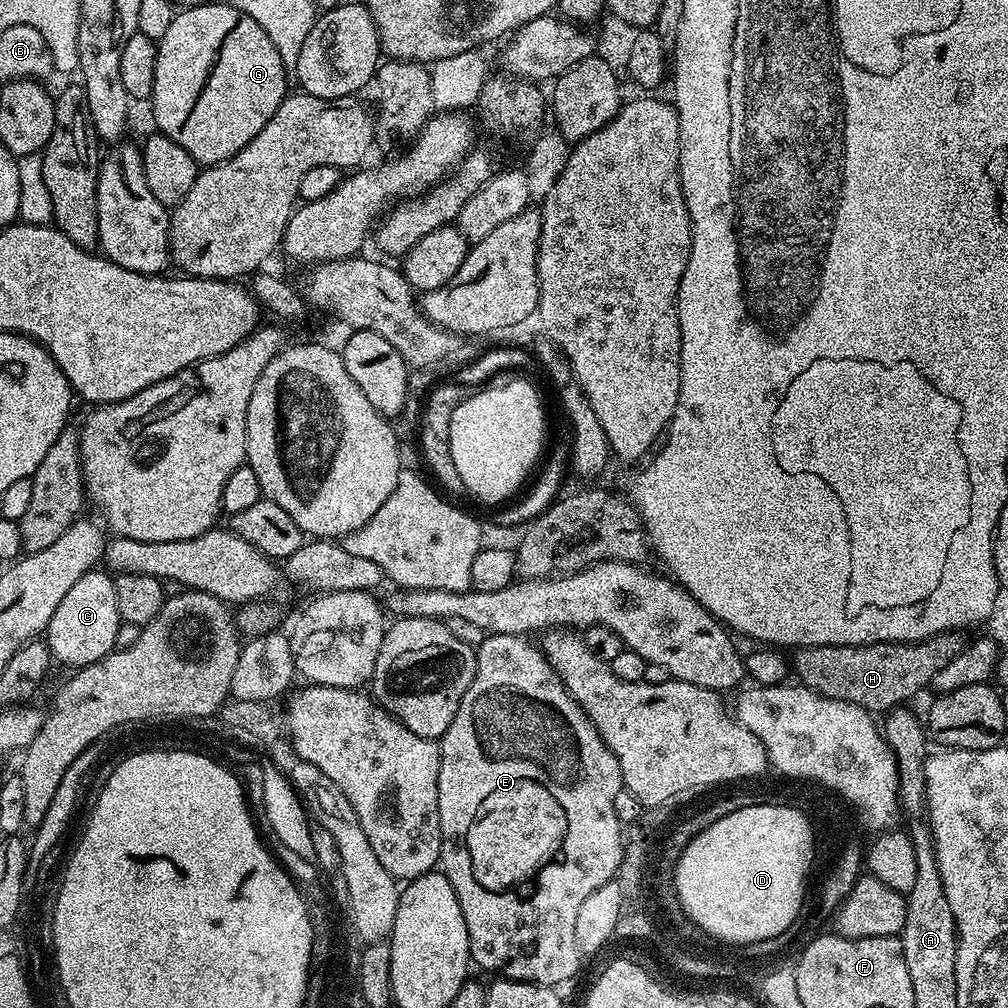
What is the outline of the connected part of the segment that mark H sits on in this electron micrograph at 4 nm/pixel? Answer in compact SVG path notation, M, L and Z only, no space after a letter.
M959 631L945 632L942 636L931 636L925 640L918 640L914 644L851 644L850 646L810 646L797 648L790 668L795 679L804 687L814 690L820 696L844 700L848 704L857 704L873 714L884 714L889 710L908 702L911 696L916 696L925 687L931 685L934 674L946 666L946 662L953 660L966 646Z

